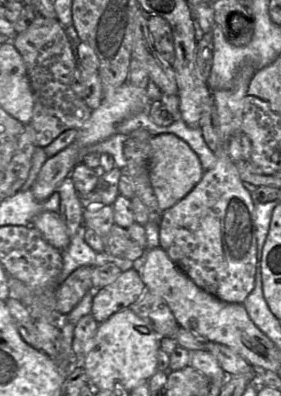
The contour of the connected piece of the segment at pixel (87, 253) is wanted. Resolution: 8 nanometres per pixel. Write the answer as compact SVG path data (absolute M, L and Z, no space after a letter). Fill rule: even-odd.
M80 228L79 232L71 238L69 246L62 251L63 267L57 278L58 287L67 279L67 277L81 266L100 266L106 263L116 264L122 271L135 268L140 271L146 261L146 252L134 262L125 257L118 257L110 254L107 250L97 252L93 250L84 240L85 228Z

